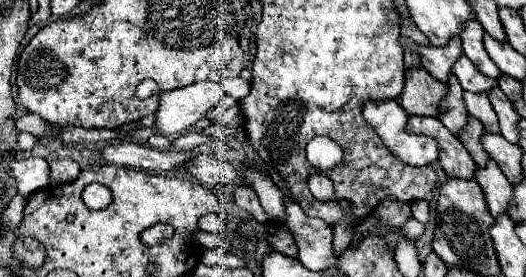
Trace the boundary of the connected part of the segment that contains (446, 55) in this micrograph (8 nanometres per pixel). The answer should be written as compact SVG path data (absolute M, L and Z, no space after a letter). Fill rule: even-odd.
M451 38L451 42L445 48L435 46L421 46L419 56L423 68L437 78L439 82L449 82L449 76L453 72L453 64L463 54L461 50L461 38Z

